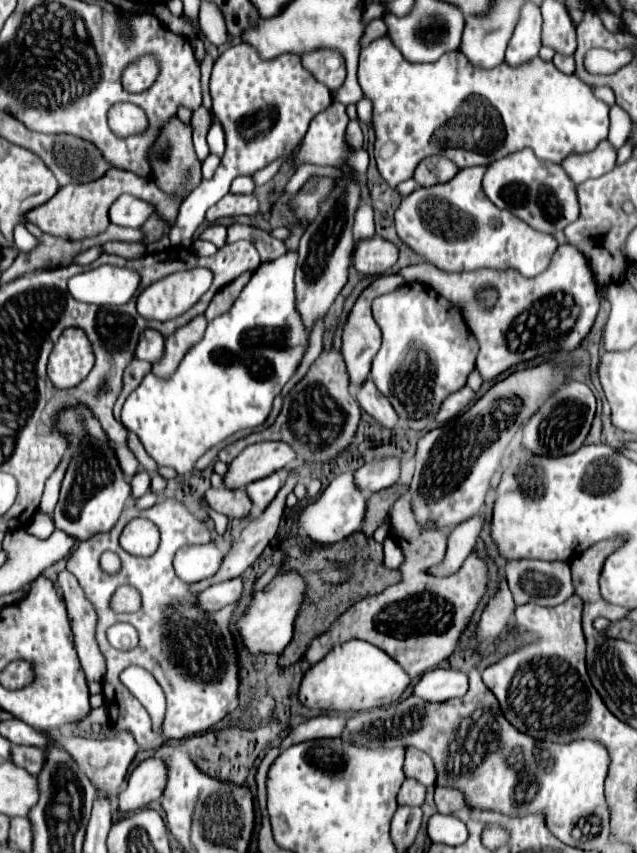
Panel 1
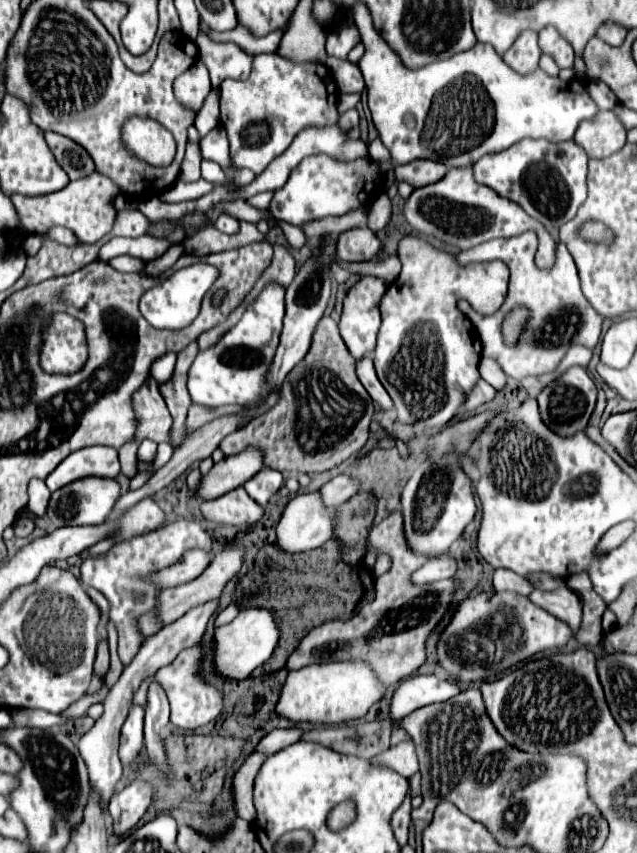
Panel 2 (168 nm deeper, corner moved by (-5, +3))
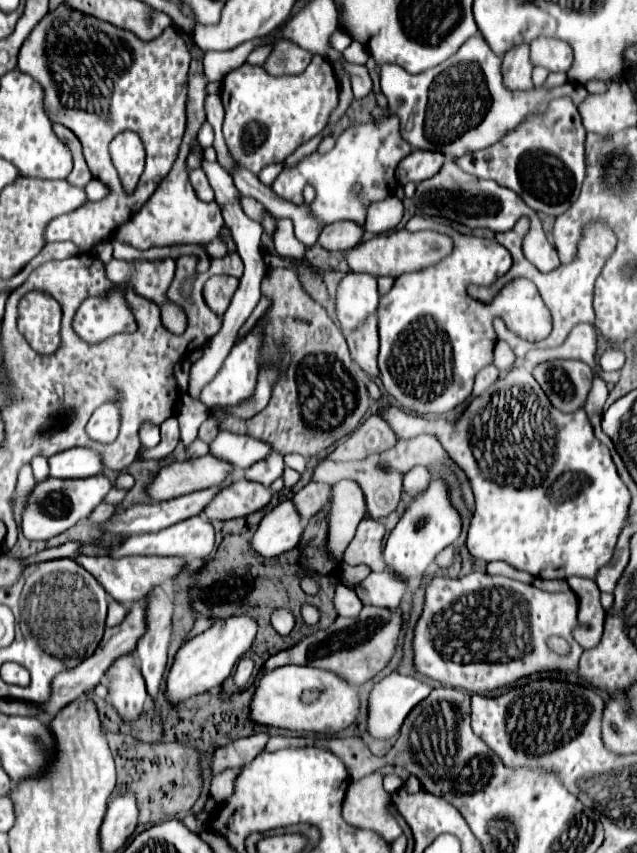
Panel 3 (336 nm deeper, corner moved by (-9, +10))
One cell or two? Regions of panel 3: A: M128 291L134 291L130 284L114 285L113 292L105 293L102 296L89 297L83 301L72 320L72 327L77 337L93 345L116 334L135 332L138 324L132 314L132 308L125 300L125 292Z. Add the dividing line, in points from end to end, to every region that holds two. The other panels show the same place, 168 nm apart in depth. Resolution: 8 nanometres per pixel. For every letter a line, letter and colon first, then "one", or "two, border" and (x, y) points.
A: one

